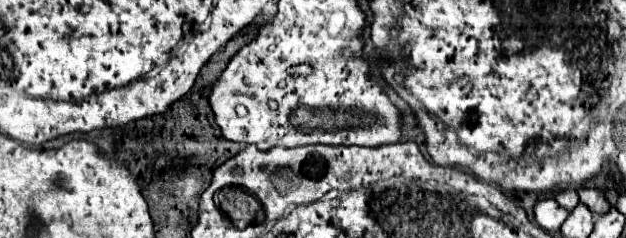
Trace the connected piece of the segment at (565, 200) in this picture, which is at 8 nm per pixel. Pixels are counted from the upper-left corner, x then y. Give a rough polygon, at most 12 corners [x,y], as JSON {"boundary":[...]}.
{"boundary":[[566,187],[554,195],[564,209],[578,205],[578,193]]}

